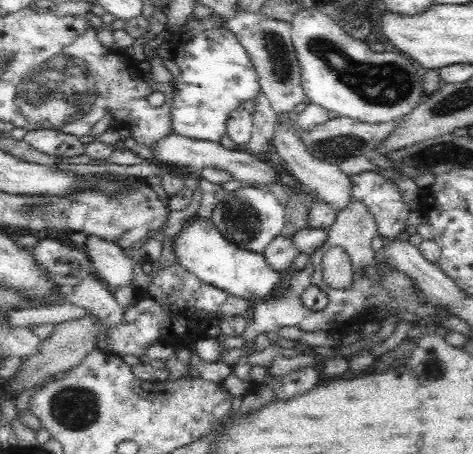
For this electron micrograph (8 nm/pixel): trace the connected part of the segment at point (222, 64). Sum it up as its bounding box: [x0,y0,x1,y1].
[171,27,261,143]

